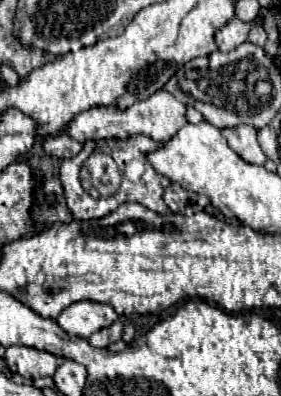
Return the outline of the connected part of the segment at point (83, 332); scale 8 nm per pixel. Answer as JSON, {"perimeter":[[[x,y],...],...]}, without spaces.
{"perimeter":[[[84,300],[84,302],[74,302],[72,306],[68,306],[56,318],[56,322],[60,324],[60,328],[64,328],[72,336],[90,338],[90,334],[114,324],[118,318],[120,316],[110,304]]]}

